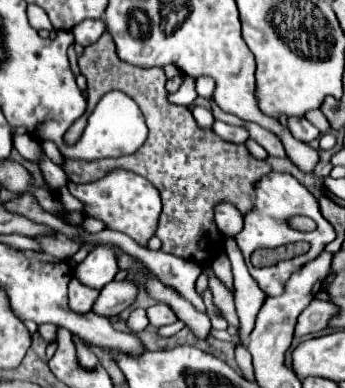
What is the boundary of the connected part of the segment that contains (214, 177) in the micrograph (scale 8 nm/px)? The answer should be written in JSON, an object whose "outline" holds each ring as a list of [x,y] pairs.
{"outline":[[[108,31],[96,43],[84,47],[84,53],[78,57],[78,67],[88,83],[88,111],[92,111],[98,99],[108,91],[122,91],[138,103],[142,115],[146,117],[148,137],[134,155],[102,159],[94,163],[66,159],[62,169],[68,179],[74,183],[90,183],[104,177],[114,167],[122,167],[146,177],[162,197],[162,215],[156,229],[156,237],[162,241],[162,251],[196,263],[212,261],[222,249],[222,235],[214,223],[214,205],[218,201],[230,201],[242,213],[248,213],[254,203],[254,187],[260,177],[272,171],[270,165],[254,159],[244,143],[236,145],[224,141],[212,129],[198,127],[188,107],[168,101],[164,69],[142,69],[118,59],[114,39]]]}

